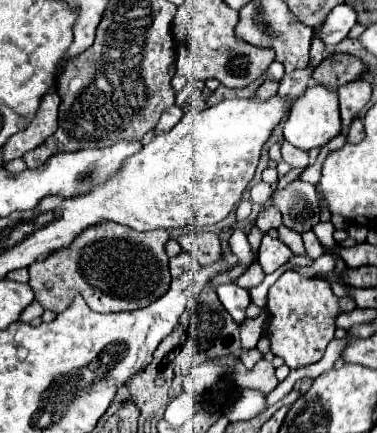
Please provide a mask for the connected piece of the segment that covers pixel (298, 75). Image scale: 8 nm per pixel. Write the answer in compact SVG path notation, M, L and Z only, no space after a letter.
M306 66L306 68L296 68L290 74L284 74L282 80L280 80L278 92L282 96L294 96L294 98L298 98L308 88L308 78L310 78L312 72L314 72L314 68Z

